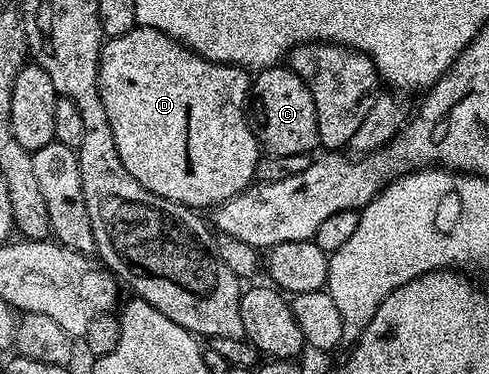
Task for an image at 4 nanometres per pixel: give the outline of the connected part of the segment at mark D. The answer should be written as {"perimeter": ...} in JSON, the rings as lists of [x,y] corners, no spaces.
{"perimeter":[[[138,25],[131,33],[123,33],[123,37],[102,46],[99,89],[119,157],[127,173],[151,193],[194,209],[213,209],[254,182],[259,139],[245,120],[245,98],[251,95],[251,75],[246,68],[213,63],[176,39]]]}

